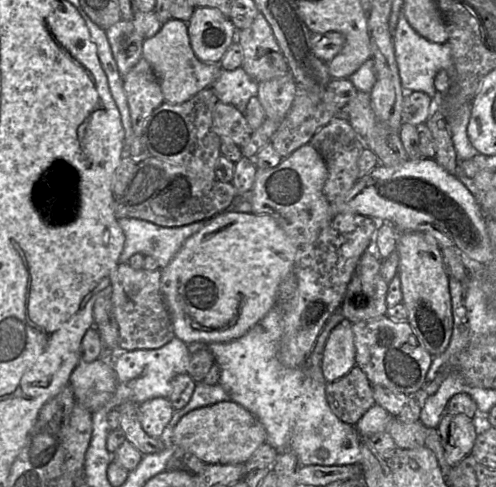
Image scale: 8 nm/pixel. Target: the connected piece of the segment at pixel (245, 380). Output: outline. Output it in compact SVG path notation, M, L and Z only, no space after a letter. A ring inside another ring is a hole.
M276 304L267 315L244 336L226 343L194 342L189 344L190 355L207 348L221 368L219 384L230 400L251 412L263 425L267 441L278 453L291 450L302 466L343 466L361 461L360 436L353 425L341 421L330 409L326 399L326 385L321 365L287 368L279 360L278 347L283 334L283 307Z

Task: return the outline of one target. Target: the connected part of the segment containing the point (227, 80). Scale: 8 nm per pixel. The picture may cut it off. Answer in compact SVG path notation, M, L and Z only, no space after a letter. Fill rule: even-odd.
M242 67L232 71L221 69L218 78L210 87L219 101L235 106L243 114L250 98L258 95L258 82Z

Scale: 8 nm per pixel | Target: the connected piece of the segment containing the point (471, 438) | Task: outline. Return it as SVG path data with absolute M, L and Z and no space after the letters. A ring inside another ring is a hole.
M446 413L442 416L437 432L450 467L455 467L468 456L475 443L477 430L472 419L465 414Z

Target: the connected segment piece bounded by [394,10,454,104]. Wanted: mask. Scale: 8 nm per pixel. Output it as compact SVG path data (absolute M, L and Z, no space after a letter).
M403 10L401 11L401 13L399 14L399 18L398 18L398 22L396 25L396 29L395 29L395 33L394 33L394 56L395 56L395 60L397 62L397 66L398 66L398 72L399 72L399 76L400 76L400 81L401 81L401 86L404 89L404 92L407 93L412 93L412 92L424 92L427 95L429 95L434 104L439 104L439 97L441 95L441 93L439 93L434 85L434 78L435 75L437 74L437 72L439 72L440 70L445 70L448 73L449 79L450 79L450 86L451 86L451 81L454 82L454 66L453 66L453 61L452 61L452 56L451 56L451 47L450 45L446 42L446 43L434 43L434 42L430 42L428 40L426 40L425 38L423 38L422 36L420 36L408 23L406 16L403 12Z

